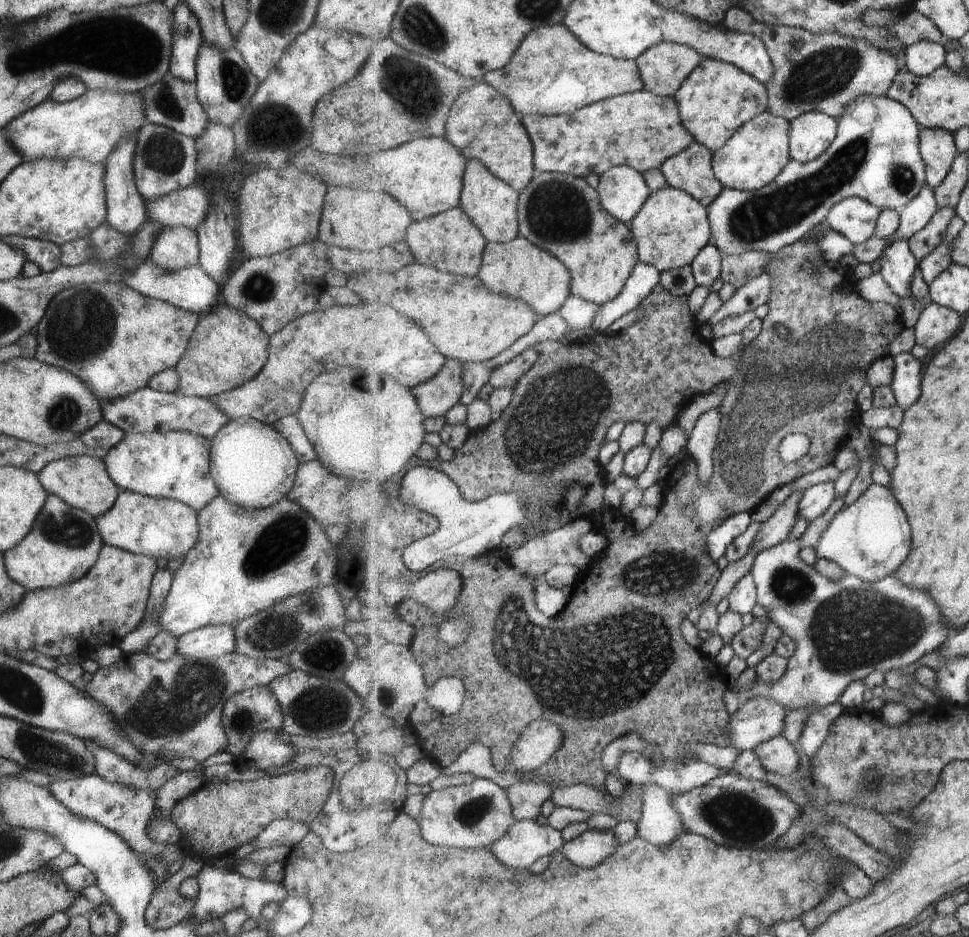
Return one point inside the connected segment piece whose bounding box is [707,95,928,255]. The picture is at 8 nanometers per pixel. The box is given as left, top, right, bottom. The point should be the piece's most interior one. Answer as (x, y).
(876, 155)

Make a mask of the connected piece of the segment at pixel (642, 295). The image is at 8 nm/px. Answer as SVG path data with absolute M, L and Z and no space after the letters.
M637 263L624 291L615 300L600 306L593 328L605 333L617 319L639 308L660 283L661 273L654 266Z

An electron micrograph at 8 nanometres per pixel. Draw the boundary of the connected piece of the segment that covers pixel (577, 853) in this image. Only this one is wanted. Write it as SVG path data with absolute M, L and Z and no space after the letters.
M591 829L563 845L561 852L581 868L597 868L617 847L620 840L611 831Z

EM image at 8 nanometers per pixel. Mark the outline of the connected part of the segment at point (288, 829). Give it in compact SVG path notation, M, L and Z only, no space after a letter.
M275 819L266 824L247 844L253 849L264 849L275 845L291 848L308 831L308 825L293 819Z

